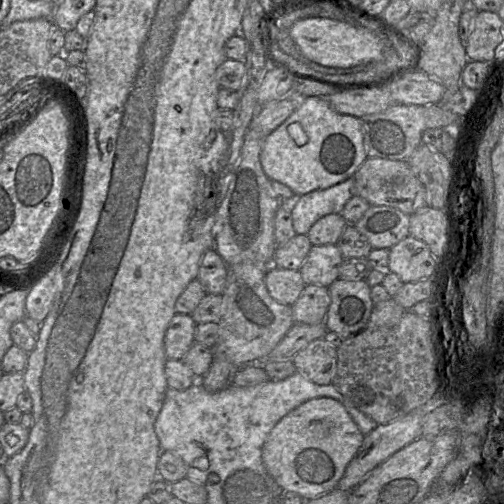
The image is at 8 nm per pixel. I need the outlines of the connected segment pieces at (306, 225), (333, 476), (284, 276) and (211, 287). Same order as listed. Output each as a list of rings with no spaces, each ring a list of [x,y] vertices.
[[[350,177],[324,190],[315,190],[297,197],[292,211],[293,228],[298,235],[307,235],[312,225],[328,214],[341,214],[345,204],[355,195],[355,180]]]
[[[330,397],[313,398],[290,411],[273,427],[262,447],[262,461],[269,475],[284,491],[295,492],[310,500],[337,488],[364,436],[339,401]]]
[[[269,266],[265,276],[269,295],[284,305],[293,305],[302,293],[305,283],[299,270]]]
[[[215,249],[207,250],[201,260],[196,279],[206,294],[222,294],[226,286],[227,265]]]

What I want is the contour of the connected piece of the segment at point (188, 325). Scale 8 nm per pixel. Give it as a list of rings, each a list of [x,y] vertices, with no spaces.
[[[175,313],[164,337],[165,356],[168,360],[181,360],[193,345],[196,323],[191,315]]]

